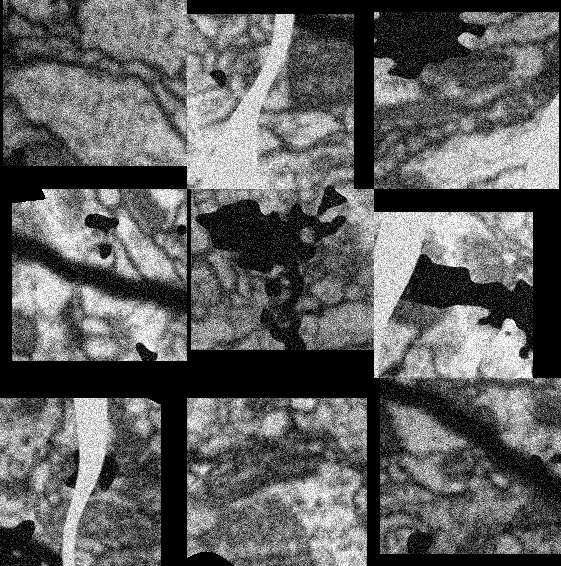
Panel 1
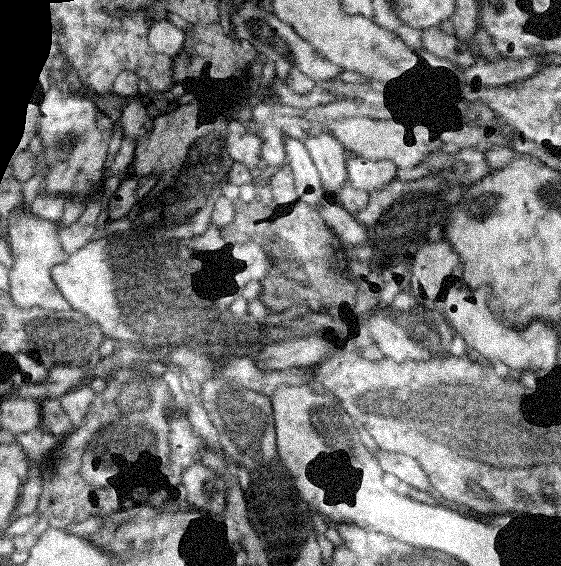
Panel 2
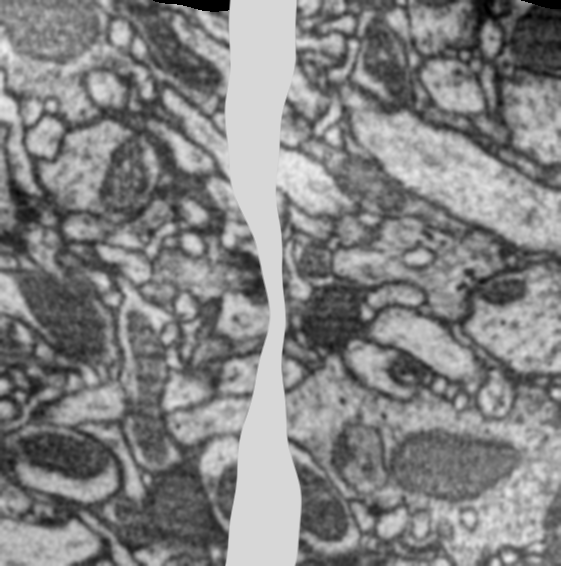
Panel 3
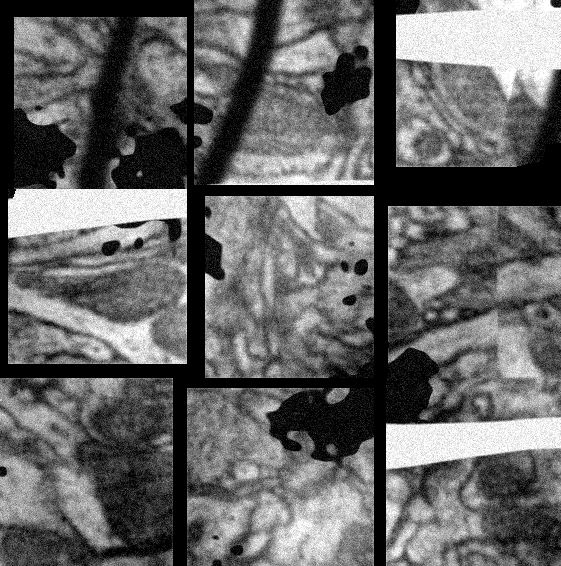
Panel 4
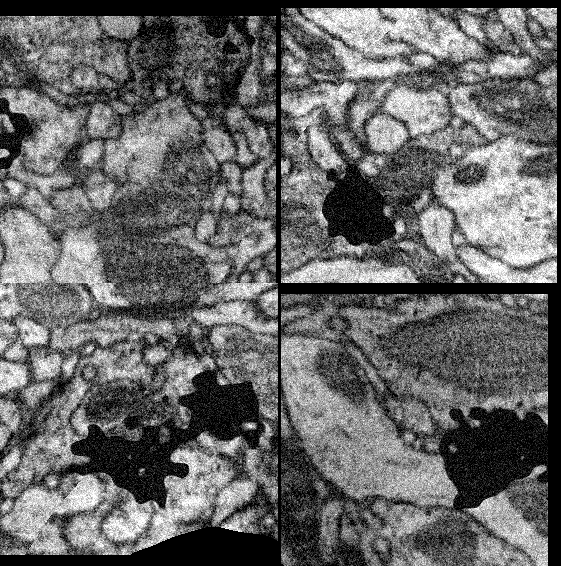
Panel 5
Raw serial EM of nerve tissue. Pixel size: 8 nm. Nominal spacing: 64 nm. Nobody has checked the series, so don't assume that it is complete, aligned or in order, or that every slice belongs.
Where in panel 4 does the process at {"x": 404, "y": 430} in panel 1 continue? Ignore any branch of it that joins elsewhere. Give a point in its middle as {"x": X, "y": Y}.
{"x": 308, "y": 57}

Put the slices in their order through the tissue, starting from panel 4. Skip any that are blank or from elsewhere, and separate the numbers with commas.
4, 5, 2, 3, 1

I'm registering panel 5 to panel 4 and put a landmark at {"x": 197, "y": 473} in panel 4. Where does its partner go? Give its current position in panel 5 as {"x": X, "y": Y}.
{"x": 34, "y": 68}

